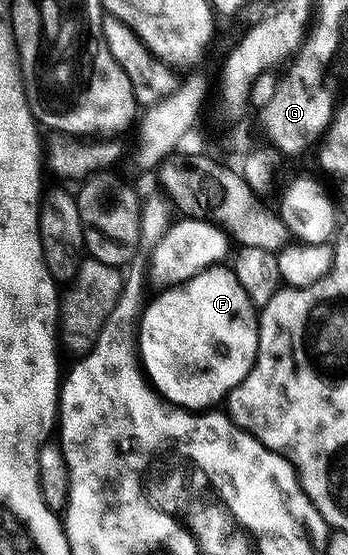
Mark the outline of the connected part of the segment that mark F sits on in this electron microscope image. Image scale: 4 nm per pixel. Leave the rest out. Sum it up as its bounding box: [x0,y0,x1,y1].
[139,266,259,410]

